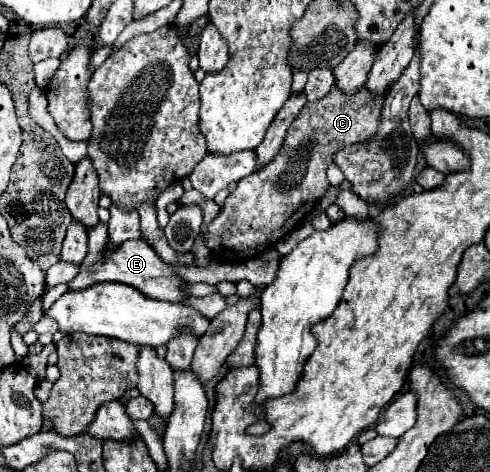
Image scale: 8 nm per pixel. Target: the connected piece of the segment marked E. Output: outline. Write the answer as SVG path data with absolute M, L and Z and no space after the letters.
M98 223L97 227L93 227L93 231L89 231L89 255L85 257L85 263L81 265L81 273L67 285L67 291L77 291L77 289L97 283L97 281L117 281L117 283L131 285L131 287L139 289L141 293L145 293L147 297L161 299L161 301L183 303L189 297L185 293L187 281L183 281L171 267L167 267L159 259L159 255L141 239L125 241L121 247L117 247L117 251L113 251L113 255L109 255L109 259L105 263L97 265L95 263L97 255L101 255L101 247L105 247L105 235L107 235L105 223Z

